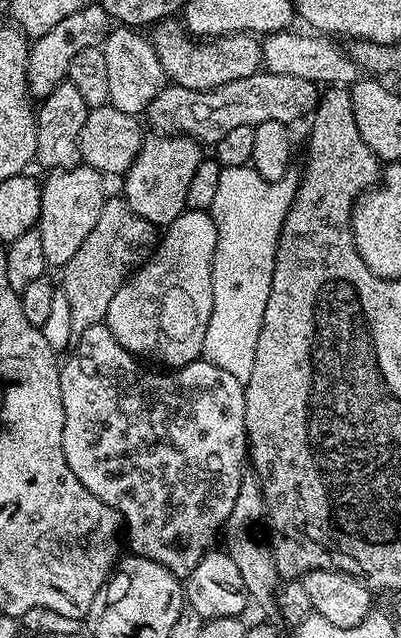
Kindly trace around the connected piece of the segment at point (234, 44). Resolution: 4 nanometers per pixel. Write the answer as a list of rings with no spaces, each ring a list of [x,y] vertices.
[[[165,19],[156,22],[150,40],[162,63],[165,78],[171,84],[187,89],[217,89],[226,83],[234,83],[236,79],[246,79],[246,75],[254,75],[262,69],[264,50],[261,42],[250,33],[231,33],[225,37],[193,40],[179,20]]]

